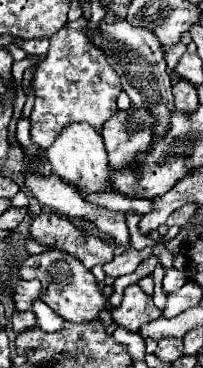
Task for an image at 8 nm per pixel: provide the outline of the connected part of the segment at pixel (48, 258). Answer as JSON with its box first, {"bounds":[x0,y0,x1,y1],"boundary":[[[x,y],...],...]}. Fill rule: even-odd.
{"bounds":[19,249,107,323],"boundary":[[[53,249],[41,255],[31,255],[21,263],[19,275],[21,279],[39,279],[39,283],[43,285],[41,301],[45,301],[57,315],[71,323],[91,323],[99,319],[101,311],[107,309],[107,299],[93,273],[87,267],[83,267],[79,259],[67,255],[67,251]]]}

